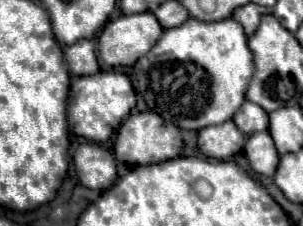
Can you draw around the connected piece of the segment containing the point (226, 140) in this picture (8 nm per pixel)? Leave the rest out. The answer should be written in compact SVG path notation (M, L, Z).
M231 120L217 126L201 128L197 138L197 146L201 154L217 160L229 160L231 156L243 150L243 144L245 144L245 136L243 132L239 132L239 128L235 128Z

